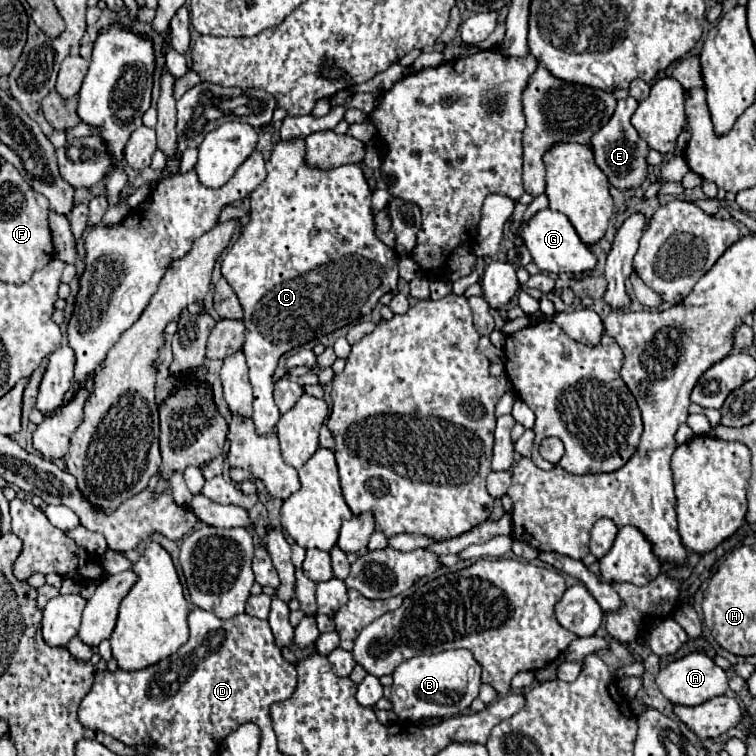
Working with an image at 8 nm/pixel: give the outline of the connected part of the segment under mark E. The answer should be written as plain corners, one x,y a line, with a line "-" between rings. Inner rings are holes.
632,97
620,99
618,105
616,105
614,115
610,117
610,121
590,139
590,147
594,151
596,165
608,177
608,183
612,187
620,189
620,191
636,189
636,187
640,187
648,179
648,163
646,163
646,157
648,157
650,147
648,147
648,143
638,135
638,131
630,123
630,117
636,111
636,107
638,107
638,101
636,99
632,99

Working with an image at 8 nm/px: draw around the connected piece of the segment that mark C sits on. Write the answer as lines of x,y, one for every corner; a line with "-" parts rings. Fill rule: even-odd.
294,139
292,143
280,141
274,145
272,157
266,163
268,175
250,195
250,223
240,231
240,237
222,261
222,275
232,285
244,309
244,355
254,389
252,421
258,435
270,435
280,419
272,399
272,373
280,355
368,315
378,299
384,293
390,293
398,283
396,253
374,233
374,215
370,211
372,191
362,169
358,165
342,165
330,171
314,169
304,163
304,151
304,139

